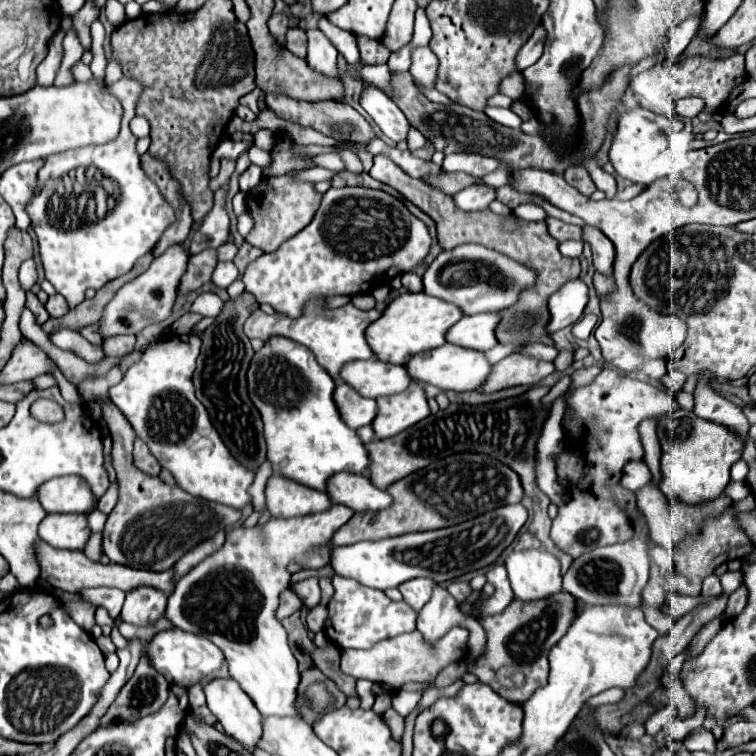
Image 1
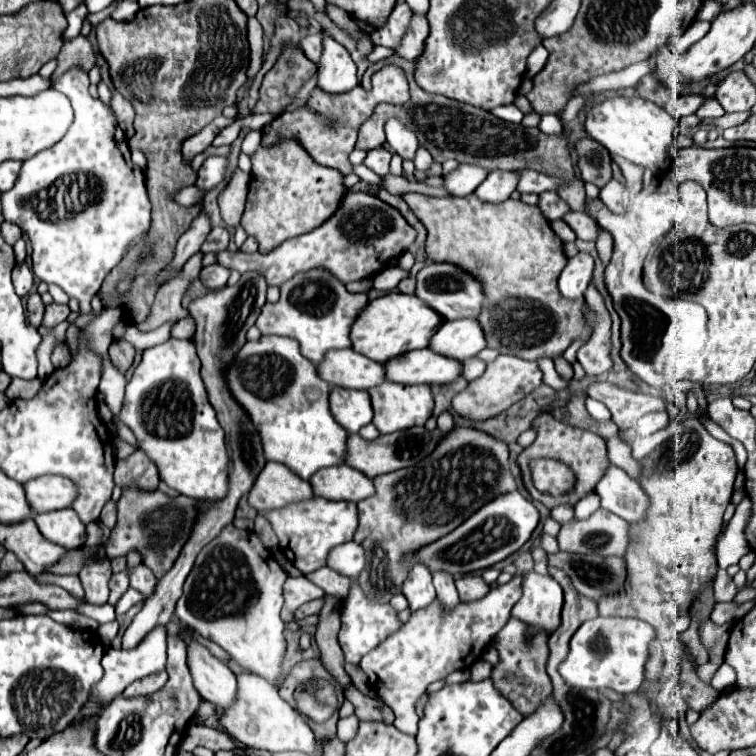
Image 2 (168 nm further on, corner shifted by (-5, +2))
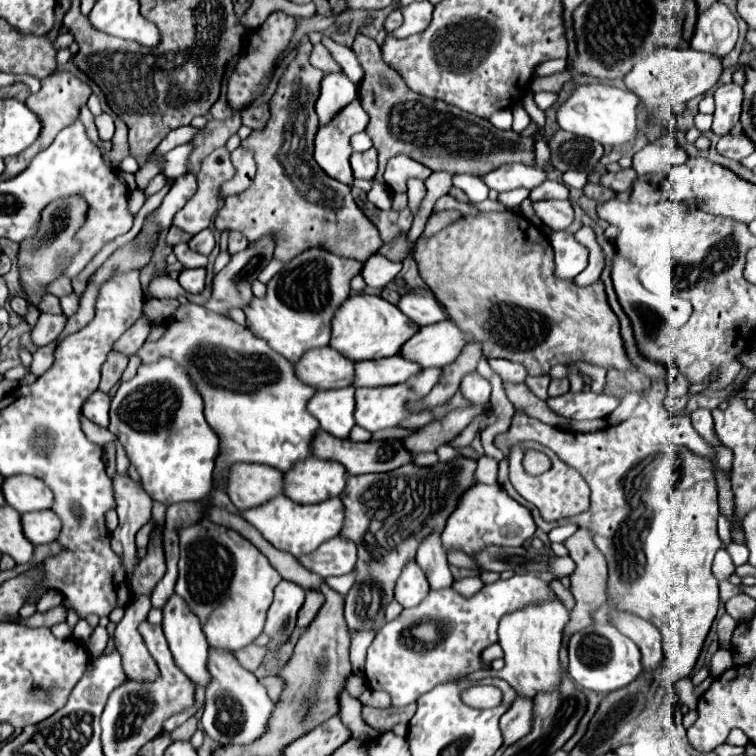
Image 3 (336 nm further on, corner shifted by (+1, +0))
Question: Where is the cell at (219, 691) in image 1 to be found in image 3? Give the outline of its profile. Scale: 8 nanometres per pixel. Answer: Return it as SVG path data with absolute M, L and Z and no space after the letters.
M170 595L166 605L162 607L162 613L164 613L164 619L162 619L162 629L164 629L164 635L166 635L166 641L170 645L170 651L174 655L174 661L178 663L180 669L184 669L184 673L188 673L188 677L206 687L208 685L208 669L206 669L206 659L208 659L208 641L202 633L202 627L200 627L200 621L198 617L192 613L192 609L188 607L188 603L180 597L180 595Z

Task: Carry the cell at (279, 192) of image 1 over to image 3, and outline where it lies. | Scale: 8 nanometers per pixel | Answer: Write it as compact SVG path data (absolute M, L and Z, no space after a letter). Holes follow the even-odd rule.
M312 43L300 45L294 61L284 71L278 89L270 99L270 121L266 129L252 131L252 135L242 141L244 147L252 147L254 151L258 167L256 177L250 189L224 199L224 207L218 211L214 225L218 231L240 231L250 243L268 231L276 231L276 259L280 261L290 261L304 249L328 247L336 255L366 263L368 257L382 247L378 229L356 207L350 187L324 175L312 157L314 137L318 131L314 103L320 95L324 73L310 65L310 53ZM286 141L292 141L292 147L296 147L296 153L292 153L296 161L290 161L288 155L286 163L280 163L278 157Z

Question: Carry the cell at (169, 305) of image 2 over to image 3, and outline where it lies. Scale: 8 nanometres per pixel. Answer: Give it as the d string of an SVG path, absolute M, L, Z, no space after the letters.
M140 317L140 319L112 345L112 351L118 351L118 353L122 353L122 355L134 355L134 353L142 347L142 343L146 341L148 333L150 333L150 323L148 323L148 319Z

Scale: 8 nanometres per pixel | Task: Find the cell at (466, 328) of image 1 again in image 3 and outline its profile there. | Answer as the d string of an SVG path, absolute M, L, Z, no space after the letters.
M450 321L420 327L412 339L404 343L400 355L412 359L420 367L446 367L462 351L466 335Z

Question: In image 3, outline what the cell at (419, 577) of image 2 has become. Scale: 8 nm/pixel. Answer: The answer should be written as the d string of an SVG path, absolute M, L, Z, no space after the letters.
M408 561L394 587L394 599L402 607L416 607L428 595L428 579L416 561Z

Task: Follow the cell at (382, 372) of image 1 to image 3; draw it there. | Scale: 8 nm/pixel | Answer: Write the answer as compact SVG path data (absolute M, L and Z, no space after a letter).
M320 347L320 349L310 349L306 351L298 363L294 363L294 371L296 377L314 387L314 389L340 389L340 387L348 387L352 385L352 375L354 375L354 361L346 359L344 355L340 355L338 351L334 351L332 347Z

